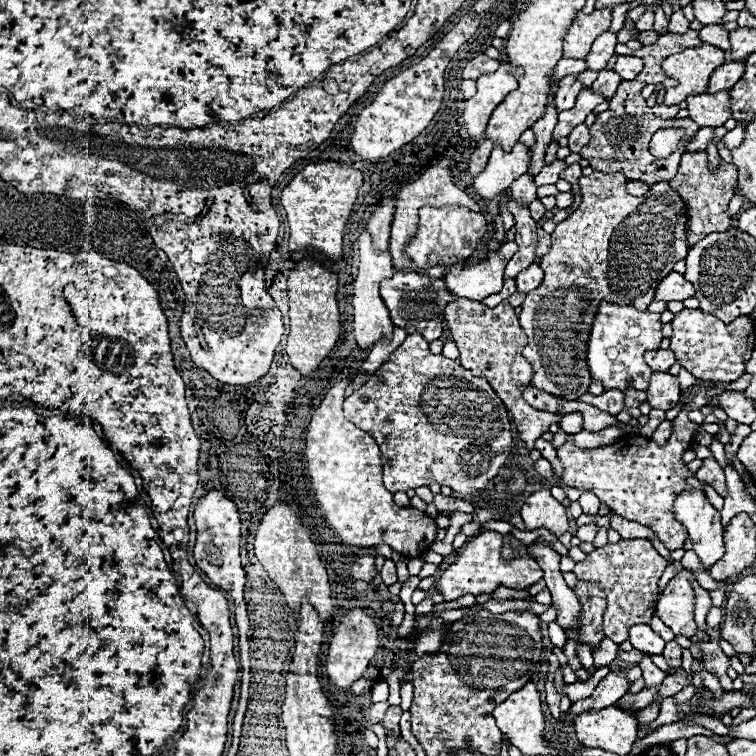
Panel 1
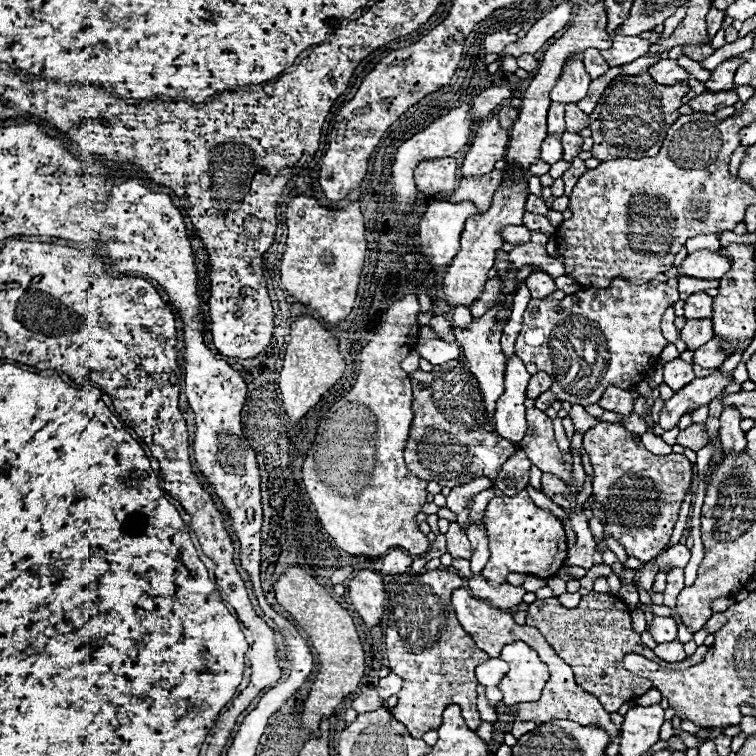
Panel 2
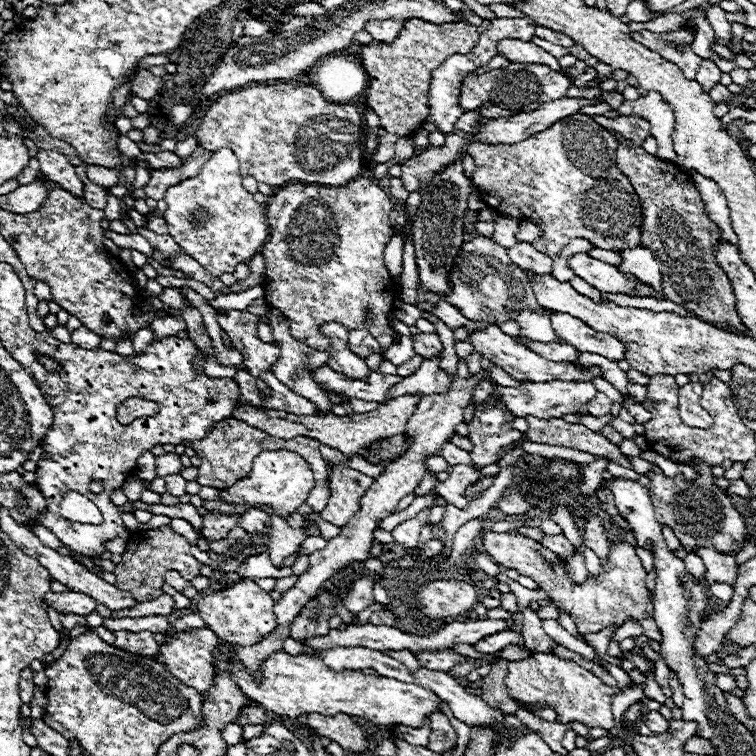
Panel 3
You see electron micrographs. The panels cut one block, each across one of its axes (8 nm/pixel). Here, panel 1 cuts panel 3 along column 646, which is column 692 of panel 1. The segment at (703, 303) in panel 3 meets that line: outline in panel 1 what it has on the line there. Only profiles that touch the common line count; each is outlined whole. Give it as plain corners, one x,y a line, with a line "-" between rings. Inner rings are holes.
684,152
676,176
670,180
670,186
682,196
688,206
688,222
686,222
686,242
692,248
698,240
706,238
712,232
724,232
730,228
728,202
734,196
736,186
736,166
722,162
718,170
710,172
706,166
706,152

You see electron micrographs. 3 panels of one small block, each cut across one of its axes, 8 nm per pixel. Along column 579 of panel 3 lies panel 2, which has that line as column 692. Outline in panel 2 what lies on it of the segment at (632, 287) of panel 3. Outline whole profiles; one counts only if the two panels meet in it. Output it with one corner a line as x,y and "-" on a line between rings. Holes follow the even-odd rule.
698,250
688,254
688,258
682,262
682,268
672,268
666,272
668,278
672,276
694,276
702,280
716,280
722,278
732,266
732,258
726,258
720,252
710,250

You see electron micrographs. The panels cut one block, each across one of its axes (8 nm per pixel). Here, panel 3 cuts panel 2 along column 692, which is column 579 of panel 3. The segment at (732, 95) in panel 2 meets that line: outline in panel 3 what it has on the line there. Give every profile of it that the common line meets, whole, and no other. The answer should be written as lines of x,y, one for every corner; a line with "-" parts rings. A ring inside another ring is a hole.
560,98
558,102
546,102
546,106
538,106
538,110
530,110
526,114
514,114
512,118
494,118
490,122
484,122
480,134
474,140
484,144
520,142
536,132
550,128
560,118
576,114
582,106
594,106
600,102
600,98

